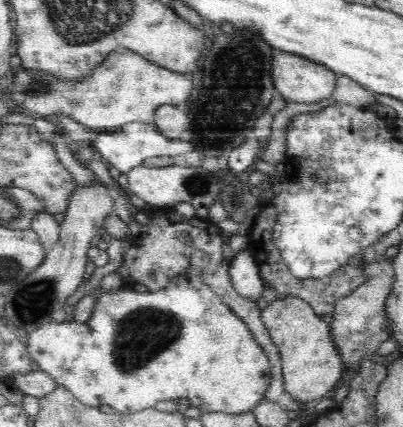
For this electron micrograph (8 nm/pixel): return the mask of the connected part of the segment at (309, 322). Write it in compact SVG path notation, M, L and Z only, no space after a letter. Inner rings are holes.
M292 296L271 301L261 312L261 320L280 352L285 392L299 400L302 406L330 396L336 381L341 379L344 363L330 339L330 325L318 317L309 303Z

